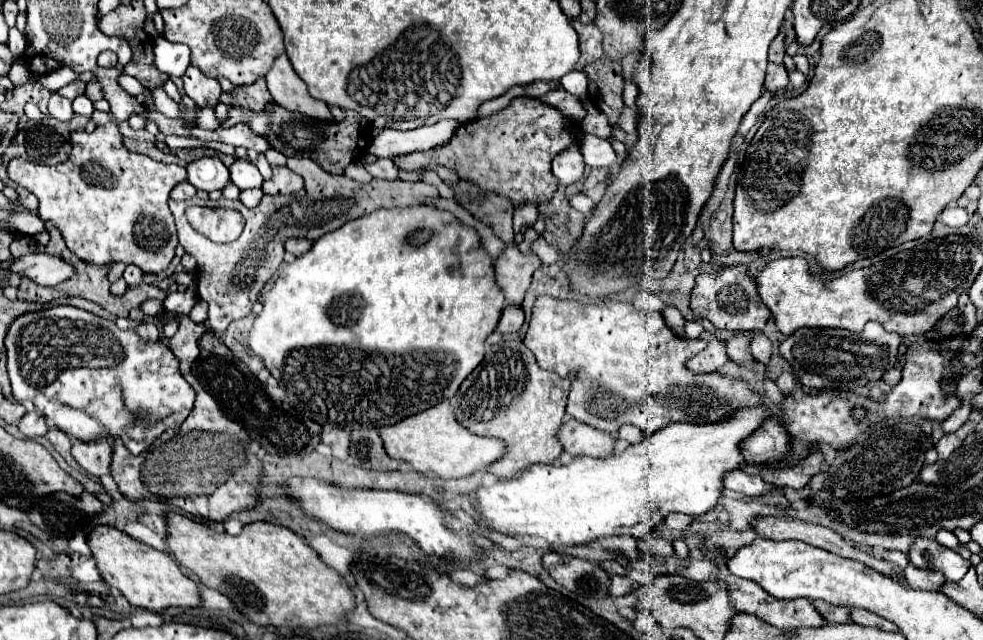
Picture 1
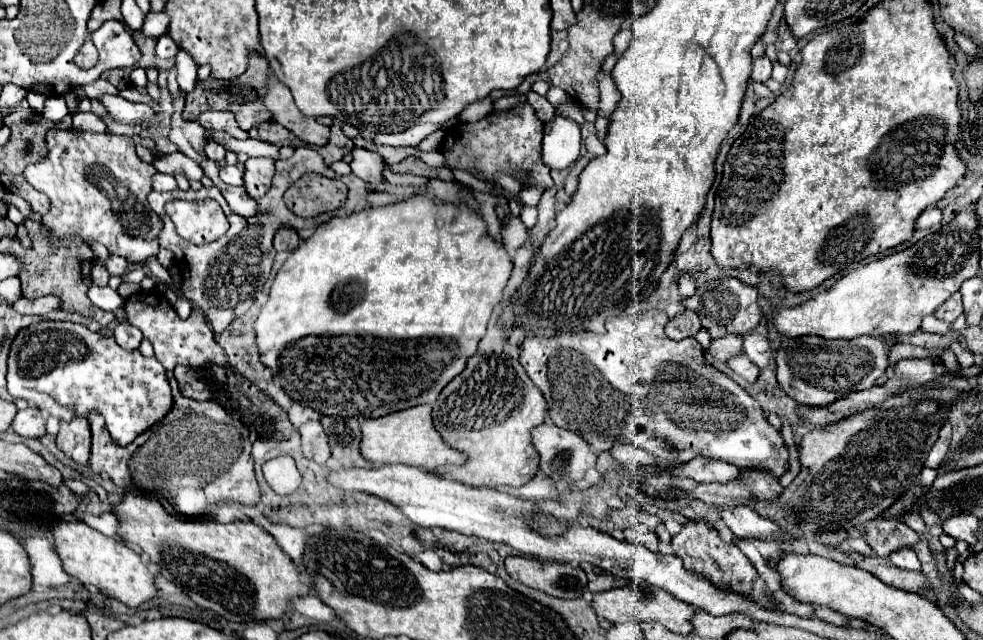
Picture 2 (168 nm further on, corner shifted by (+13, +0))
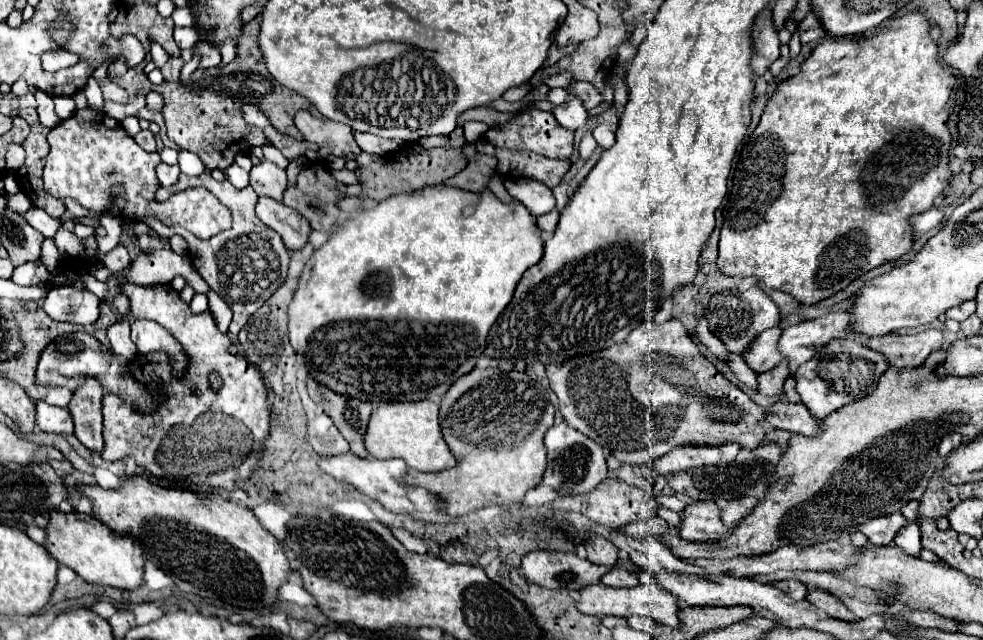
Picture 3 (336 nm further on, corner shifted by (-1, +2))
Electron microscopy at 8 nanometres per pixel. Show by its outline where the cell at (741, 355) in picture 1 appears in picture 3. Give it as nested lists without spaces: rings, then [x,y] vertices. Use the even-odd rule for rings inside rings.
[[[778,364],[776,368],[758,374],[758,376],[756,376],[756,380],[758,380],[758,392],[764,394],[764,396],[780,394],[780,392],[782,392],[782,386],[784,386],[784,380],[786,380],[788,376],[790,376],[788,364]]]

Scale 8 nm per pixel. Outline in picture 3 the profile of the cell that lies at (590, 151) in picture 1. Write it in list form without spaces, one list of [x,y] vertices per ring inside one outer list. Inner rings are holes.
[[[600,124],[592,130],[596,142],[606,150],[606,148],[612,148],[614,146],[614,128],[608,126],[608,124]]]

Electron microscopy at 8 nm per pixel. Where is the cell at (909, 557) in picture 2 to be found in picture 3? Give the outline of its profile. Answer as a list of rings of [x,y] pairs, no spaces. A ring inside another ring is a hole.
[[[912,522],[912,524],[908,524],[902,532],[898,532],[894,544],[896,544],[898,548],[902,548],[906,554],[918,556],[920,550],[922,550],[922,546],[920,546],[920,528],[918,528],[918,524]]]

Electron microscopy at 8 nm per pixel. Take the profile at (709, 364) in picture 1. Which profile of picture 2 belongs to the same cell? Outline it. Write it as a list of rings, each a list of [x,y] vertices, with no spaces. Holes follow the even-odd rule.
[[[726,336],[726,338],[718,338],[712,342],[712,346],[708,348],[710,354],[714,354],[718,360],[728,362],[728,358],[734,358],[738,354],[744,354],[742,348],[742,336]]]

